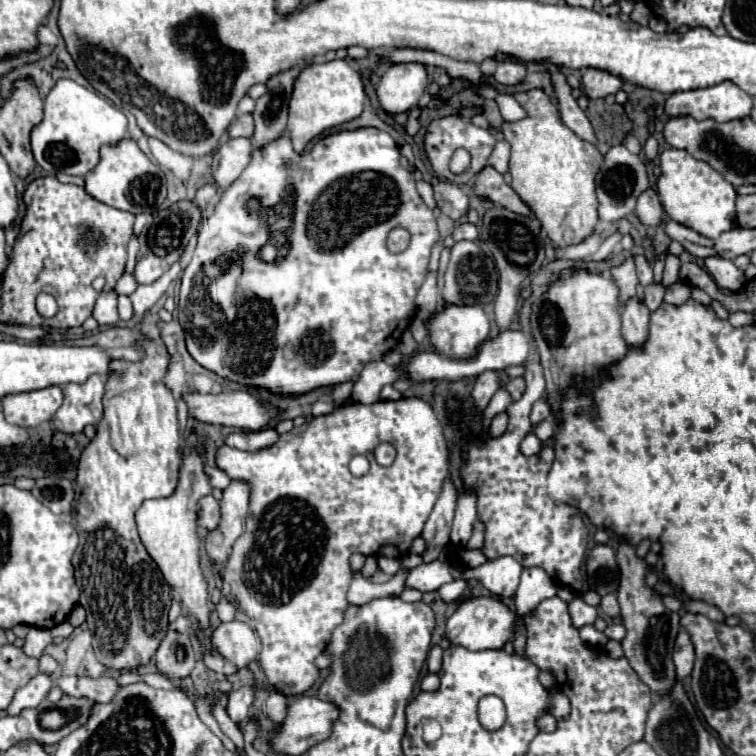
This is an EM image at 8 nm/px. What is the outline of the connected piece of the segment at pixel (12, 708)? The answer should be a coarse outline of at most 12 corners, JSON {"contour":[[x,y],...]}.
{"contour":[[36,674],[14,694],[6,708],[16,716],[38,706],[54,682],[46,674]]}

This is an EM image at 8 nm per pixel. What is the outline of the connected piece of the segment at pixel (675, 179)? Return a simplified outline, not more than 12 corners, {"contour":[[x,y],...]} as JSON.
{"contour":[[686,150],[660,156],[668,218],[718,238],[736,190]]}

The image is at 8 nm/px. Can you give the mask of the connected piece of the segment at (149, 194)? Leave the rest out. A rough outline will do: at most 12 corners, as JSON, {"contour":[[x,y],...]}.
{"contour":[[134,140],[100,148],[84,176],[98,202],[154,214],[164,172]]}

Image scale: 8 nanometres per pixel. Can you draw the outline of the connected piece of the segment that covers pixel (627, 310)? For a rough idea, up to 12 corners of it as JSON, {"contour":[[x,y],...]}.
{"contour":[[632,296],[622,308],[622,336],[628,346],[648,338],[650,310]]}

